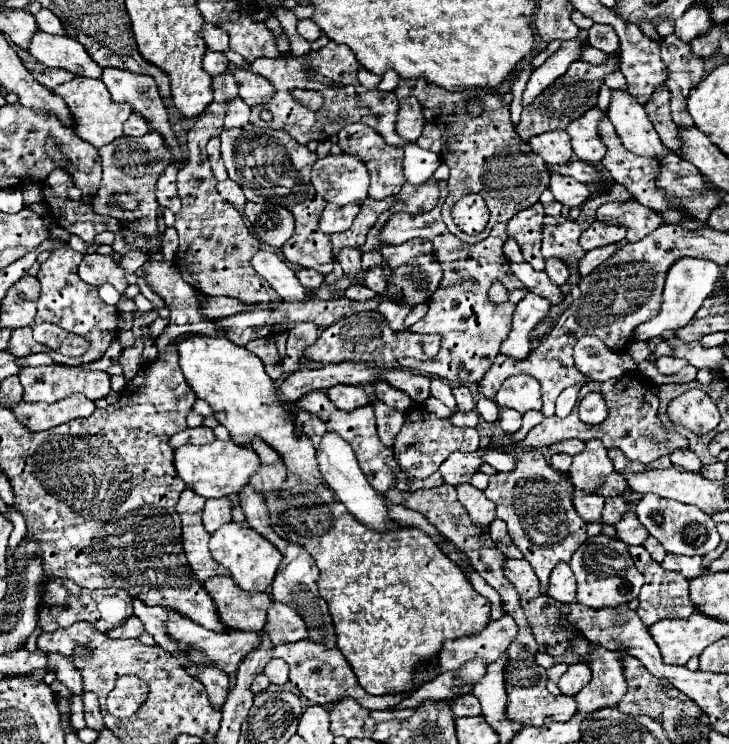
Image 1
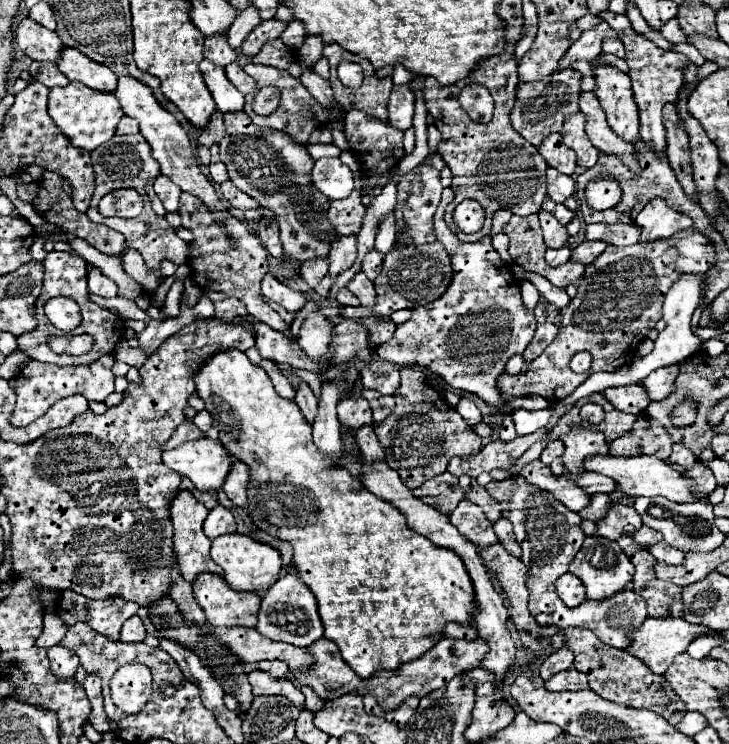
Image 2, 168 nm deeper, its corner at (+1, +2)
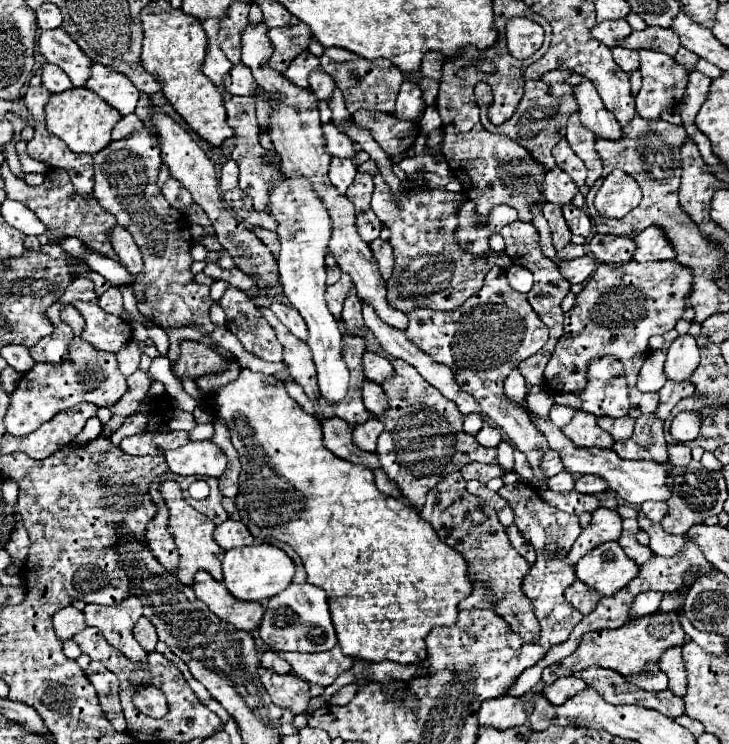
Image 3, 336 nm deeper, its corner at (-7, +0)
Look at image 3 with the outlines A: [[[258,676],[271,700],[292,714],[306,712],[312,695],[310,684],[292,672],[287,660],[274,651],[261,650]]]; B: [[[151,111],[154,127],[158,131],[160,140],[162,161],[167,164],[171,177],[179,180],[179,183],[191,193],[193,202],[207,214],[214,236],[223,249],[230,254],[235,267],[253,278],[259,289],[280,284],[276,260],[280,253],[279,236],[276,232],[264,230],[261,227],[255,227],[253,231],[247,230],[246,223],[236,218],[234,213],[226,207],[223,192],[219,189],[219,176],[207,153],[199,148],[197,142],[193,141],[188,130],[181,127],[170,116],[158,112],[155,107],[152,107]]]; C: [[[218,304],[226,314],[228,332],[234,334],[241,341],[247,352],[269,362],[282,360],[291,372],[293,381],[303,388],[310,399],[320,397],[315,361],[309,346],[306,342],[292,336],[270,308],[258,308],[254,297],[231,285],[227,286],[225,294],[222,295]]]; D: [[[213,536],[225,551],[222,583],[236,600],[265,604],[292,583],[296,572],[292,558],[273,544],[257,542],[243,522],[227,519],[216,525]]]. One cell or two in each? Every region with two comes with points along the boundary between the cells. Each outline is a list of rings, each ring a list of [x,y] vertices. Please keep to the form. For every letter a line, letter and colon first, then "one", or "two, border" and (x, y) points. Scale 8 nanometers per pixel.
A: two, border (260, 667), (266, 667), (281, 674), (291, 671)
B: two, border (251, 231), (264, 245), (275, 259)
C: two, border (260, 308), (262, 316), (274, 330), (279, 342), (281, 359)
D: two, border (257, 542), (252, 545), (242, 545), (225, 551)

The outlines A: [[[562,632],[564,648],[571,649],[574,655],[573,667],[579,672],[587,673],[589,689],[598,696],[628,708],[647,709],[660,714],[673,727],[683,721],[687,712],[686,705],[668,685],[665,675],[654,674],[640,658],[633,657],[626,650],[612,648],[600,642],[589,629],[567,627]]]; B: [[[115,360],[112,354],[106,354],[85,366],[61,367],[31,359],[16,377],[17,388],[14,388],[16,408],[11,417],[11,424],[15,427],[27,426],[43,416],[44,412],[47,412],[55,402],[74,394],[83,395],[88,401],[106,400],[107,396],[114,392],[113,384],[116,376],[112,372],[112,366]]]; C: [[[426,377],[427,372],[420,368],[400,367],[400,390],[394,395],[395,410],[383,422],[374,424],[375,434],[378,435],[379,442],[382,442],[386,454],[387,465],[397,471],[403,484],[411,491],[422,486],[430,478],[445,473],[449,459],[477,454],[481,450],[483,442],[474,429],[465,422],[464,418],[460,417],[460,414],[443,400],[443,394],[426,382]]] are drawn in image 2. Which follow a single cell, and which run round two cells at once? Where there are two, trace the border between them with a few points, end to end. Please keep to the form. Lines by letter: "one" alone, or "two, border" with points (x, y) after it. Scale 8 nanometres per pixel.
A: one
B: one
C: one

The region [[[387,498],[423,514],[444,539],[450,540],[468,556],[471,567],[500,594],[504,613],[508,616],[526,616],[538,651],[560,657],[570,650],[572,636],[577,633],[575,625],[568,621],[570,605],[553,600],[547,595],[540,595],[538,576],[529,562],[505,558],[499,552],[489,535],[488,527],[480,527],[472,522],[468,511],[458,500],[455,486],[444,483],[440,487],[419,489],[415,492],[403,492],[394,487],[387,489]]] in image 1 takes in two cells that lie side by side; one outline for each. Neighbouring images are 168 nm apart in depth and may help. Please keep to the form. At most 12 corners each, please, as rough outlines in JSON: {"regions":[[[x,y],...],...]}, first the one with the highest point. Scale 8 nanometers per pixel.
{"regions":[[[455,486],[387,498],[423,514],[500,594],[508,616],[524,616],[504,577],[505,557],[488,527],[472,522]],[[505,558],[538,651],[563,656],[577,629],[570,605],[540,595],[527,560]]]}

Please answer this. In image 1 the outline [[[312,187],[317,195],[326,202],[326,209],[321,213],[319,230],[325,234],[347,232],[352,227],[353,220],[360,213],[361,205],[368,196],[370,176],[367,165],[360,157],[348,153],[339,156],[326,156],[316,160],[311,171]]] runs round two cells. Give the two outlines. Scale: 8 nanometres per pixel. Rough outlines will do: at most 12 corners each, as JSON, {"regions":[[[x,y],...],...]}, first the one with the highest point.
{"regions":[[[348,153],[316,160],[312,187],[344,206],[368,196],[370,176]],[[363,201],[327,204],[319,230],[329,235],[352,227]]]}

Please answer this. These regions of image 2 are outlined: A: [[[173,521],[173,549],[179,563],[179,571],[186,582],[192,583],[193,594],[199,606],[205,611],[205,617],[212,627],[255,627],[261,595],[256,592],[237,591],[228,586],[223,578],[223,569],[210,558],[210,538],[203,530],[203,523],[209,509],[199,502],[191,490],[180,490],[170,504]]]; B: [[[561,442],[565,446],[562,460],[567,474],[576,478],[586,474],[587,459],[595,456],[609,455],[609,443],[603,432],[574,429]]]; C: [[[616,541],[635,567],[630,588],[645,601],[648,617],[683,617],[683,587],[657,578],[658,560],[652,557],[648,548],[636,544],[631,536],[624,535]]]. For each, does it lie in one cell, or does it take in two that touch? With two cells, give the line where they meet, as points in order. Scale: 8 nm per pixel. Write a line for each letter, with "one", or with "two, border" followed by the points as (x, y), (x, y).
A: two, border (221, 575), (204, 572), (191, 582)
B: one
C: one

